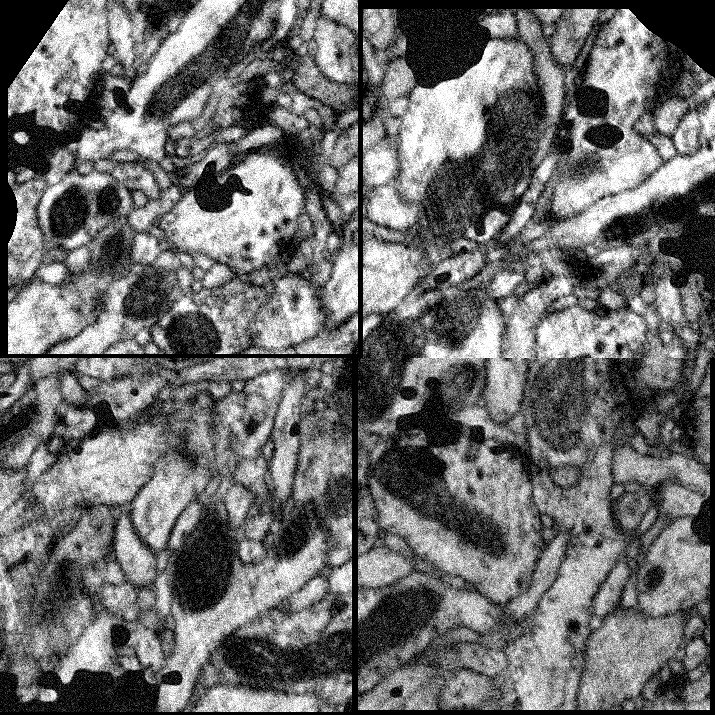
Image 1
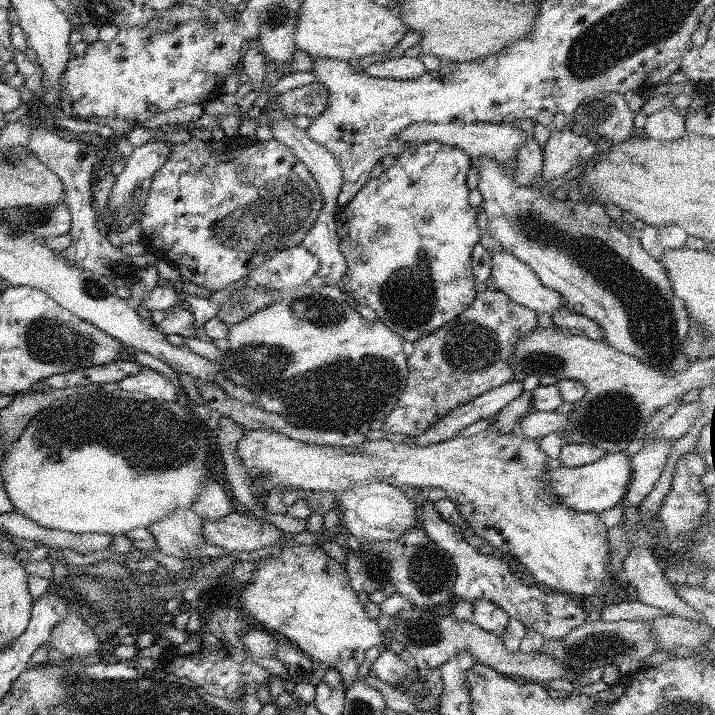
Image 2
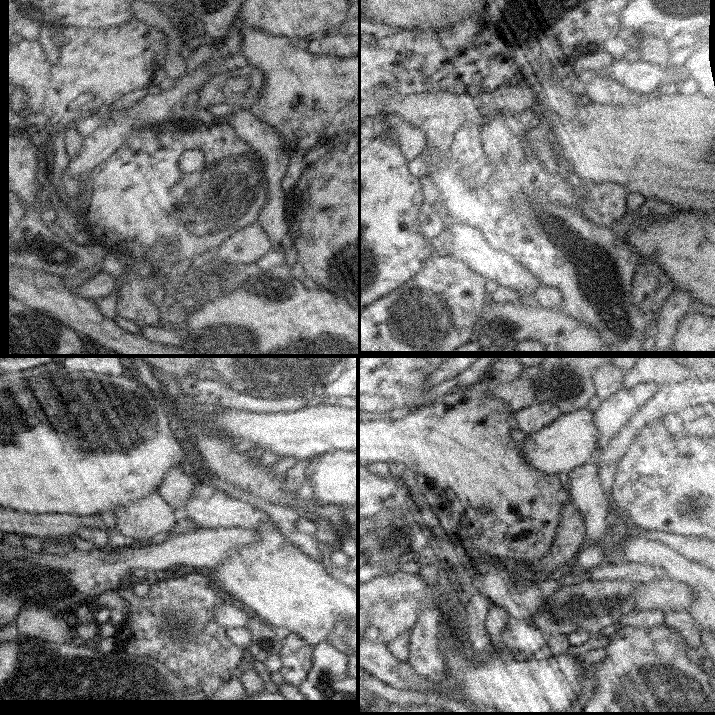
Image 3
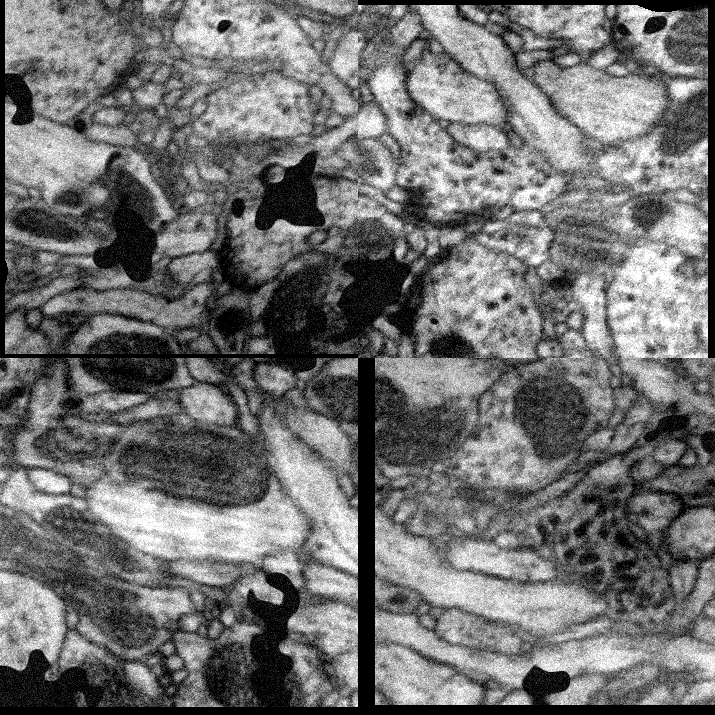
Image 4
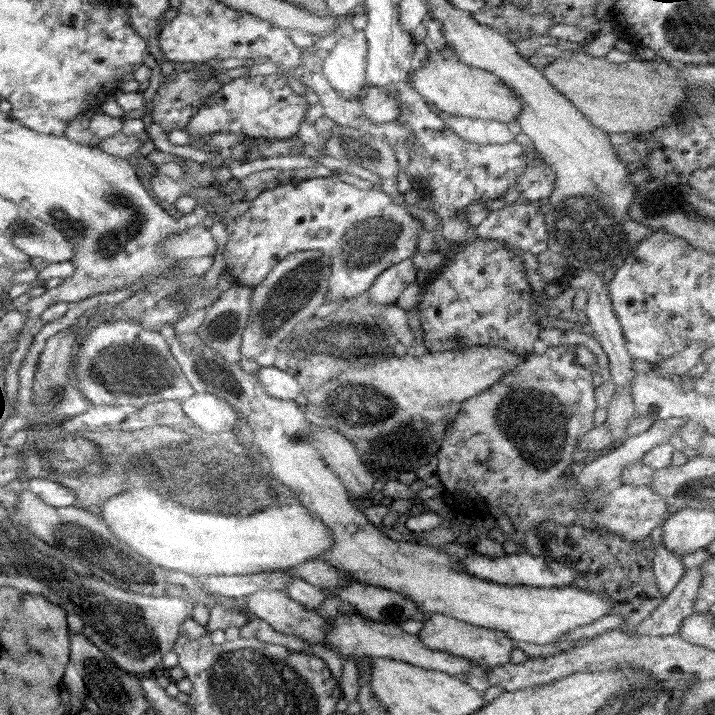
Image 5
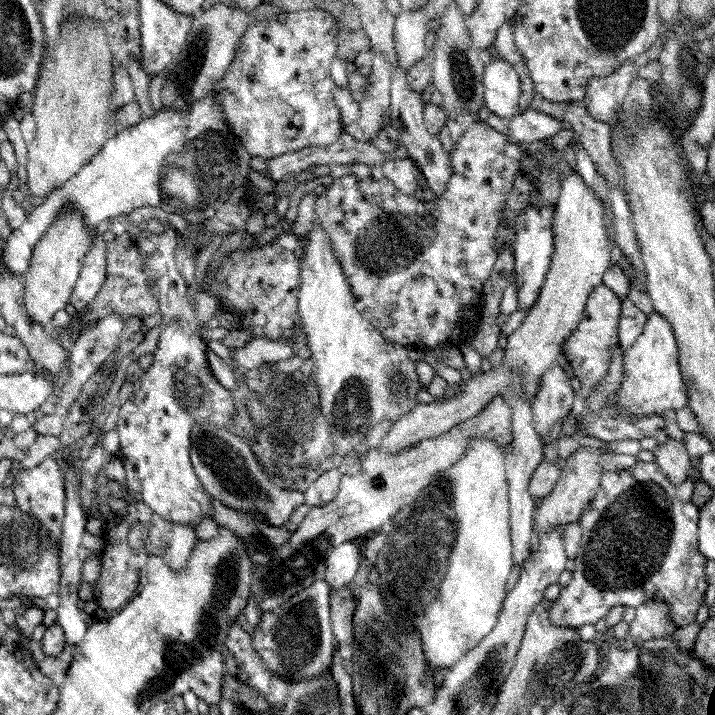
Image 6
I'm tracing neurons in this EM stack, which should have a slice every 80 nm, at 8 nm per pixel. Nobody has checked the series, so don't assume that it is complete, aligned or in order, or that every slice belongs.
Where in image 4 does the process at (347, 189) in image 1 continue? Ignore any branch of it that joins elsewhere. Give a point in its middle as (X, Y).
(322, 580)

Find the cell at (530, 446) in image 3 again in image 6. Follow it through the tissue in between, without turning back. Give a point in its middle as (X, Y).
(503, 90)

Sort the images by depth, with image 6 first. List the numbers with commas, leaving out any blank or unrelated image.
6, 5, 4, 3, 2, 1

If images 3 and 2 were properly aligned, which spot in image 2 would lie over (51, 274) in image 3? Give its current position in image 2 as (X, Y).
(100, 281)

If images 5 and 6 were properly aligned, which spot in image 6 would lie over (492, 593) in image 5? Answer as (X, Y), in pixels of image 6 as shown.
(550, 301)

